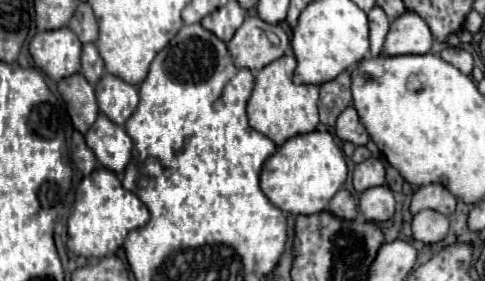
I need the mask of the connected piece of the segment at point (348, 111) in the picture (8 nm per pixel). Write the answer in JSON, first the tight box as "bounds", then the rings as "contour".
{"bounds":[336,107,368,145],"contour":[[[346,107],[340,117],[336,119],[336,135],[342,141],[350,141],[354,145],[366,145],[368,143],[368,133],[358,121],[358,113],[354,107]]]}

